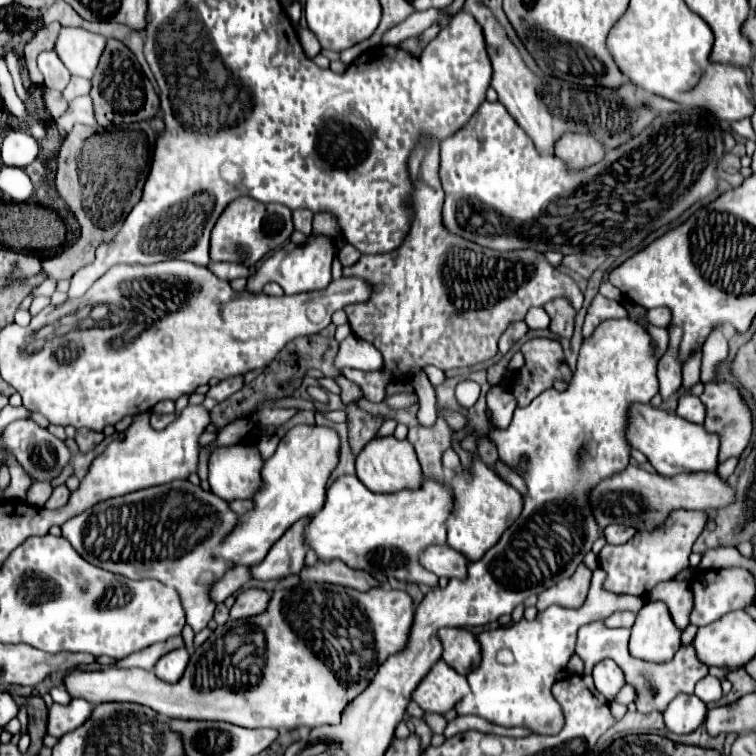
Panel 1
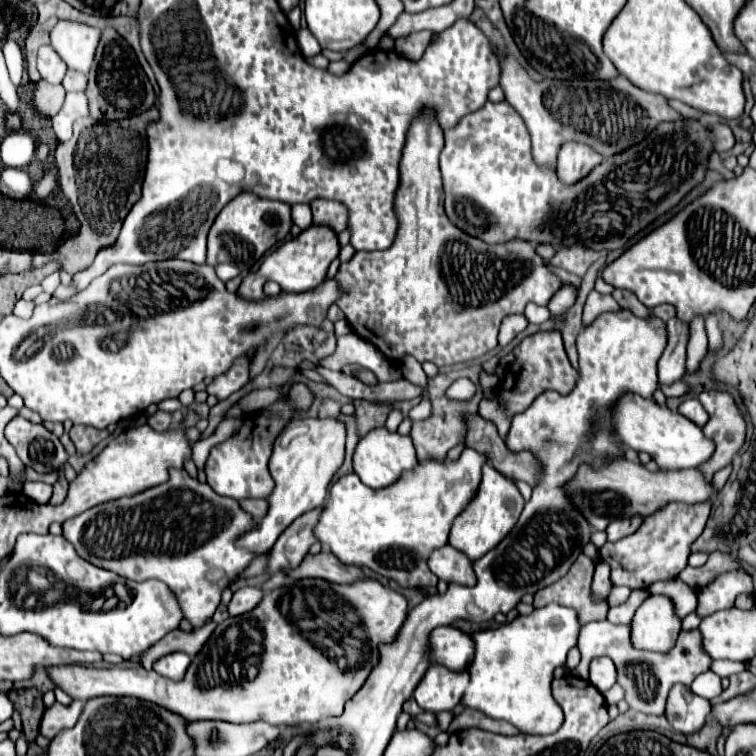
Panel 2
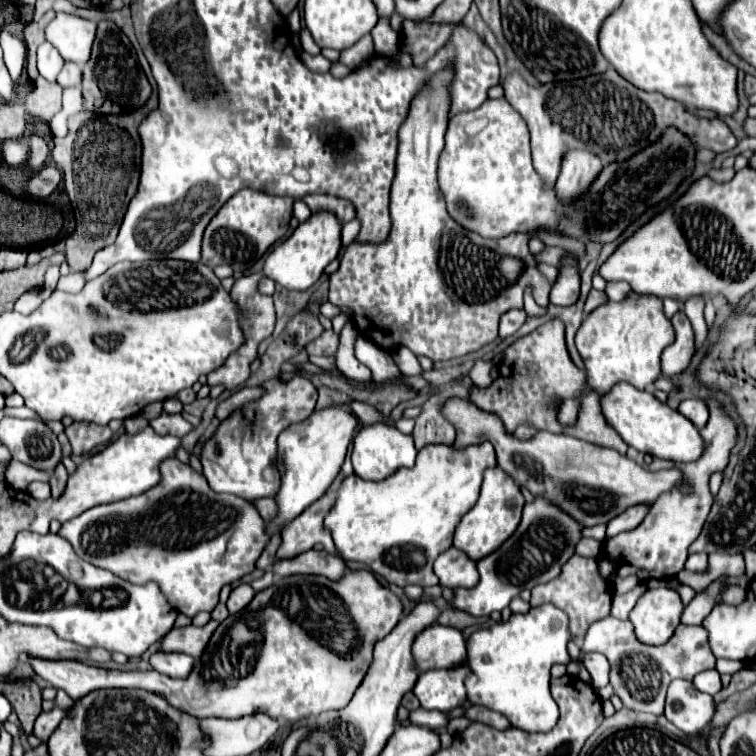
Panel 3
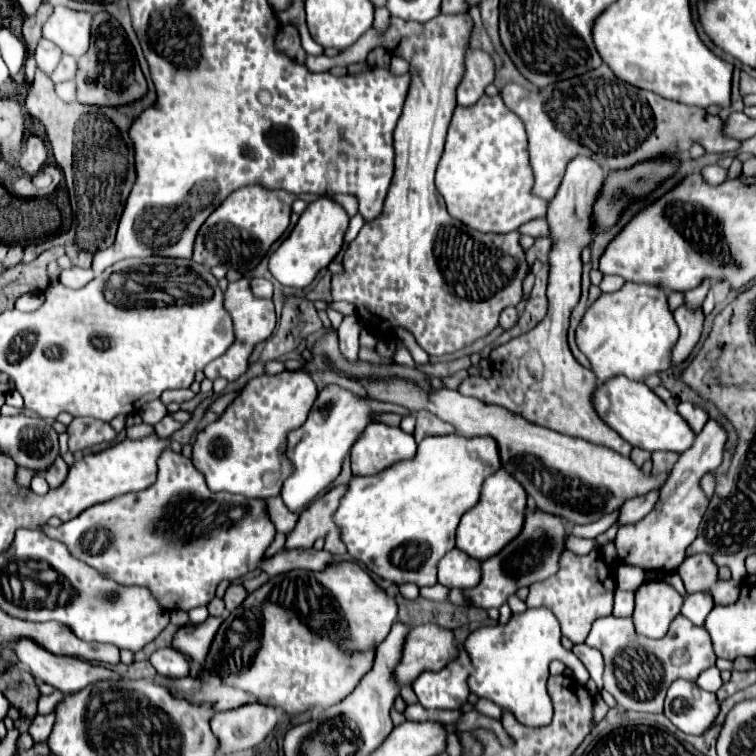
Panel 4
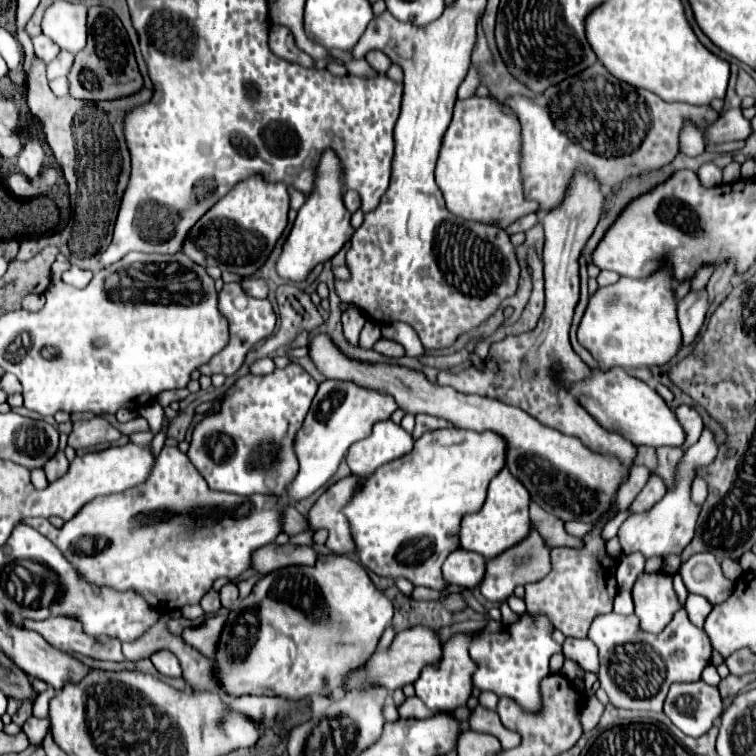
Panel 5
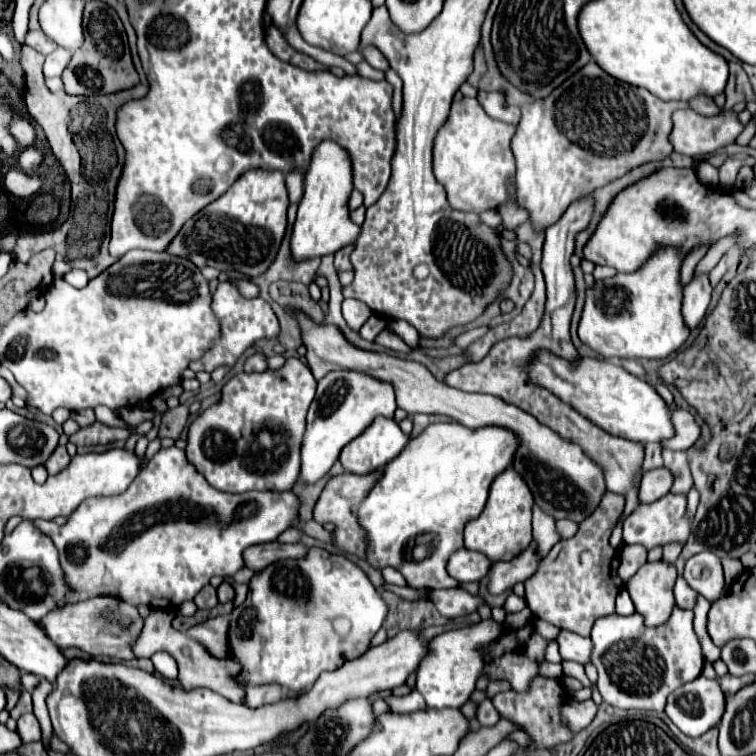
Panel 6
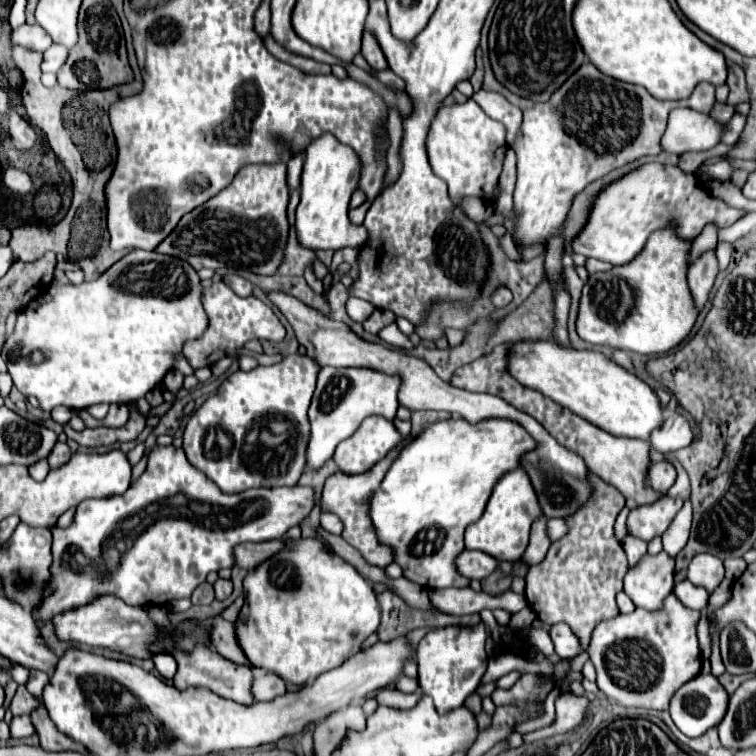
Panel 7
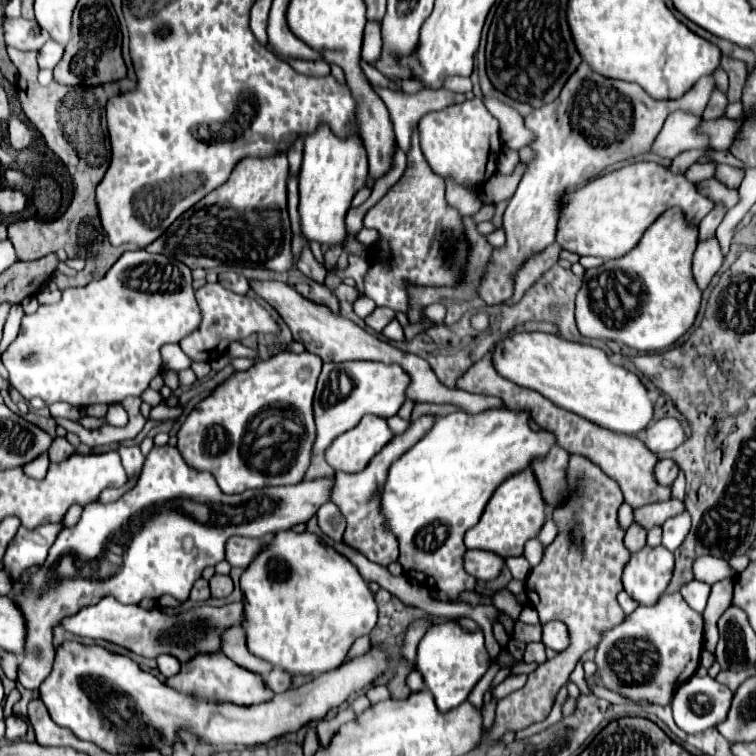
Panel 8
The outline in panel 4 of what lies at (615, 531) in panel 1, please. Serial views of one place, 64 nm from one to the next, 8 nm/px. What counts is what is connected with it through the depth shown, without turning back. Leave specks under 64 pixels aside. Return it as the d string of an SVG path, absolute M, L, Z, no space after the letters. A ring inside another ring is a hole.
M660 490L656 492L650 492L648 496L636 496L636 500L628 500L624 506L622 506L622 512L620 512L620 518L618 522L620 524L632 524L632 522L638 522L640 518L644 518L650 508L656 504L658 500L658 494Z

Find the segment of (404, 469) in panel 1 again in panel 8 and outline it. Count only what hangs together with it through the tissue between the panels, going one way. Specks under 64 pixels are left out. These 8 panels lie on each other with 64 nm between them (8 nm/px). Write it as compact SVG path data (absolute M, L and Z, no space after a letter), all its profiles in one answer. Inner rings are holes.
M364 416L356 428L332 440L328 452L324 452L324 458L336 472L360 472L366 468L372 456L390 442L392 436L394 434L384 418Z

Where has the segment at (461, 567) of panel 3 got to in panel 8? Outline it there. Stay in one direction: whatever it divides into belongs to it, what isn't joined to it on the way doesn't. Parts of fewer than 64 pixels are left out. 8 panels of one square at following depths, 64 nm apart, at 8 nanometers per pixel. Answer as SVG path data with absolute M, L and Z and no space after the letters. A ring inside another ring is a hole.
M468 550L464 556L464 568L478 580L494 580L504 568L504 558L496 556L494 552Z

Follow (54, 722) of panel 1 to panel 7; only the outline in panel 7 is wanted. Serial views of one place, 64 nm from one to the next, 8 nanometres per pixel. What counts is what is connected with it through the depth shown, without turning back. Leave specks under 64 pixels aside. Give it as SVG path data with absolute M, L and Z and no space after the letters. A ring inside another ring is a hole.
M16 716L10 722L10 736L12 738L28 738L30 734L34 734L34 726L30 722L30 716Z

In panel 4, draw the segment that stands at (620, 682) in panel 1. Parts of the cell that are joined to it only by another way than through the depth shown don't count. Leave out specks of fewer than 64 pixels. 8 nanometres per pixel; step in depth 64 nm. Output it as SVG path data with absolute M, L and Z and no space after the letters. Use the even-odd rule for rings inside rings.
M574 644L572 652L586 666L586 670L590 672L590 676L592 676L592 680L596 683L597 689L602 689L602 672L604 672L604 658L602 658L602 654L596 648L588 646L588 644Z

